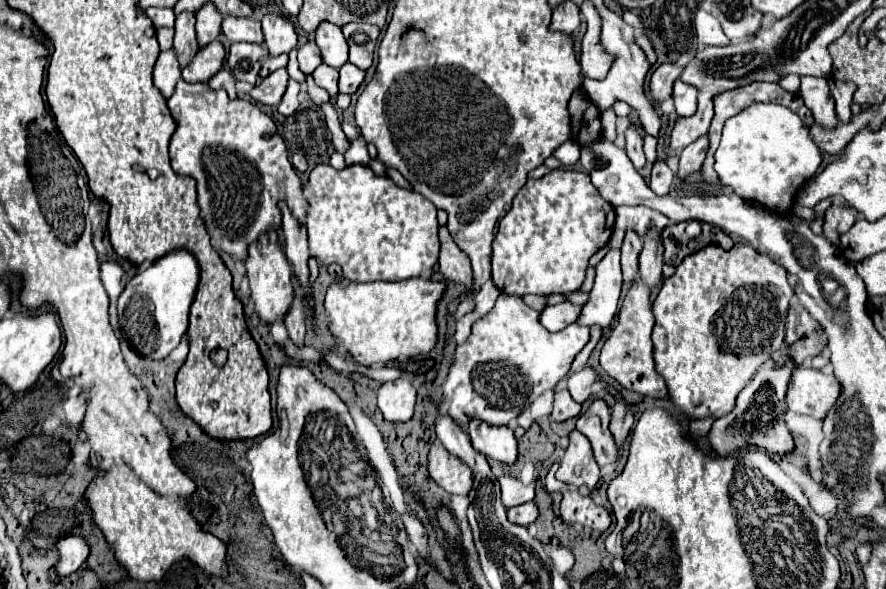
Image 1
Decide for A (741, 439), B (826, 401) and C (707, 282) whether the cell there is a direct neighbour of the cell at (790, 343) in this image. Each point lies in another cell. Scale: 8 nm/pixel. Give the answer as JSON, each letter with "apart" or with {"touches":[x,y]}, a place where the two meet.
{"A":{"touches":[783,366]},"B":{"touches":[802,365]},"C":{"touches":[784,334]}}

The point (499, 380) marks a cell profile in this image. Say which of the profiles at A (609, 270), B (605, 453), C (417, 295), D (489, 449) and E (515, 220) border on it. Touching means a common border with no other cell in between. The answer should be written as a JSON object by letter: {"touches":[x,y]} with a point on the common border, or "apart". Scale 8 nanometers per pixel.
{"A":{"touches":[583,324]},"B":"apart","C":"apart","D":{"touches":[485,421]},"E":{"touches":[511,294]}}

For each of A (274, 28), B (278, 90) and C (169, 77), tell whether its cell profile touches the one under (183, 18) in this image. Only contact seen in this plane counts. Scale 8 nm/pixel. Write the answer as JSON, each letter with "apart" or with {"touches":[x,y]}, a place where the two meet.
{"A":"apart","B":"apart","C":{"touches":[177,58]}}

